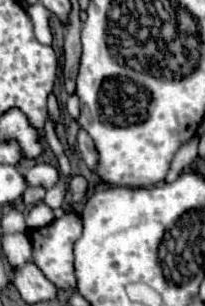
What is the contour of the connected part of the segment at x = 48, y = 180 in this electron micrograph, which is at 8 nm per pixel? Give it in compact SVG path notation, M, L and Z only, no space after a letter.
M37 164L25 174L25 180L29 186L41 186L49 190L59 182L59 170L53 168L51 164Z

